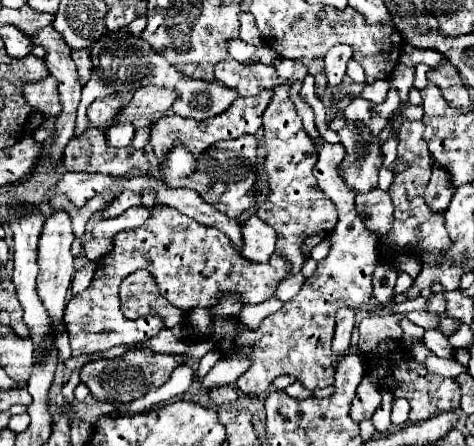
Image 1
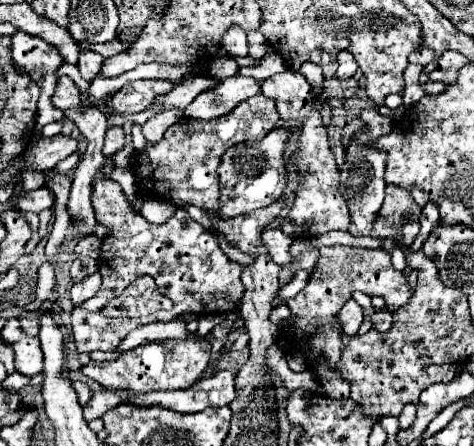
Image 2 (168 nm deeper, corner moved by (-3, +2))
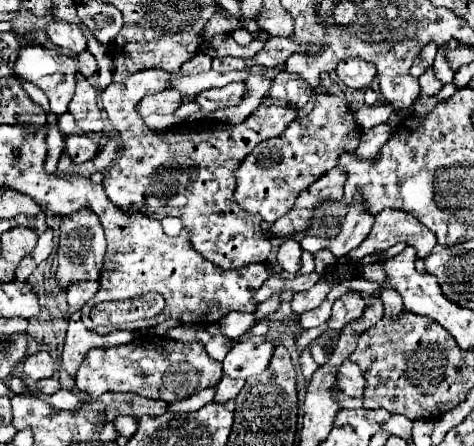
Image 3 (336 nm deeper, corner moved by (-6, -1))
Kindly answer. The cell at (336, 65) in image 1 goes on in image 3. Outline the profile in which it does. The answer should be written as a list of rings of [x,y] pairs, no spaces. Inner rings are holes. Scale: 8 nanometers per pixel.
[[[344,58],[338,68],[336,68],[338,78],[354,88],[354,90],[362,90],[366,86],[372,84],[372,80],[376,78],[376,68],[368,62],[362,62],[360,58]]]

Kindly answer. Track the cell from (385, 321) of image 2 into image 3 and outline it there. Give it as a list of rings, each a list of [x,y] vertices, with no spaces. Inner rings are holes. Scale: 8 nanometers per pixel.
[[[382,286],[380,300],[384,302],[384,318],[388,318],[388,320],[396,320],[400,316],[400,312],[404,310],[402,298],[400,298],[400,294],[396,294],[396,290],[392,290],[392,286]]]

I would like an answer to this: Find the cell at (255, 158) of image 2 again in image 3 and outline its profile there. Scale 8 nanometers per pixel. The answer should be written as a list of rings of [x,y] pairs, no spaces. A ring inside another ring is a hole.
[[[324,90],[316,92],[316,106],[304,118],[296,118],[282,136],[260,142],[236,170],[236,204],[248,214],[260,214],[272,226],[282,214],[292,210],[300,190],[306,190],[320,174],[332,170],[338,158],[354,152],[360,144],[362,128],[356,124],[350,106]]]

